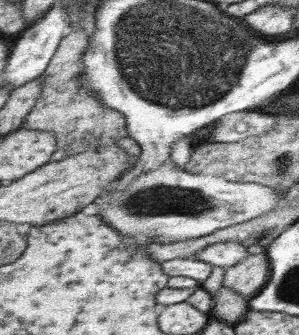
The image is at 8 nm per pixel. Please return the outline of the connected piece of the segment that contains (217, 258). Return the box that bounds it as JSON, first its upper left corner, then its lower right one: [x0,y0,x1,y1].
[191,240,247,269]

